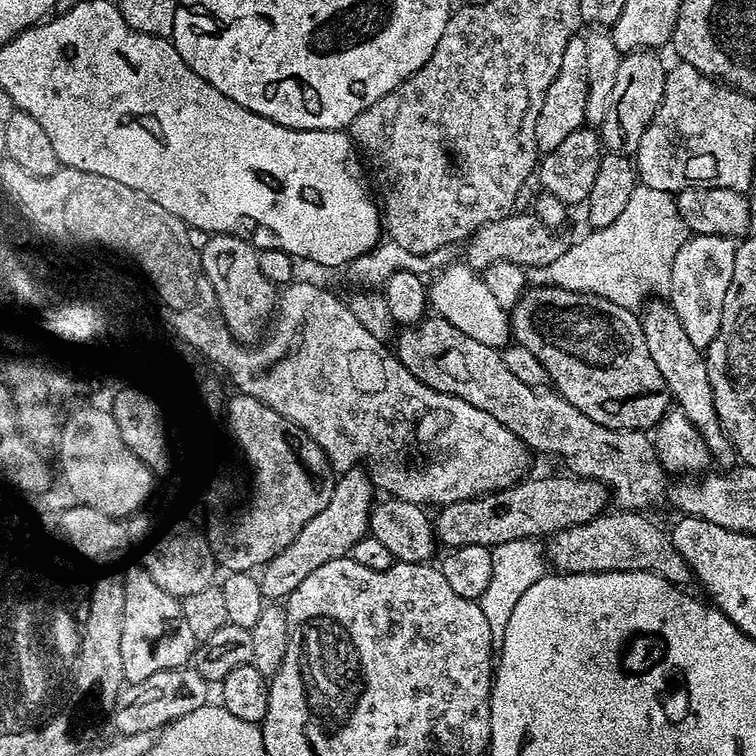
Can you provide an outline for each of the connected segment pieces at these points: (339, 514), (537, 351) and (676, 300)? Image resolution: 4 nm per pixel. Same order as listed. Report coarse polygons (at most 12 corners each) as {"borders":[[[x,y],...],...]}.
{"borders":[[[357,466],[326,510],[264,565],[265,601],[283,601],[369,535],[374,480]],[[532,286],[515,341],[598,426],[670,410],[640,316]],[[693,235],[674,258],[670,303],[702,350],[722,326],[737,241]]]}

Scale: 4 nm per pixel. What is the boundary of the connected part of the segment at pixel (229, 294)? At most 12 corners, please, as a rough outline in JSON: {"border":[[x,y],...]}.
{"border":[[209,235],[199,253],[220,313],[255,341],[278,308],[245,237]]}

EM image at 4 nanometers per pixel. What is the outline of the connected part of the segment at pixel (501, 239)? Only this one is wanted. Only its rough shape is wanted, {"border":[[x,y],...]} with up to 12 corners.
{"border":[[535,214],[482,226],[466,244],[475,270],[562,258],[569,241]]}

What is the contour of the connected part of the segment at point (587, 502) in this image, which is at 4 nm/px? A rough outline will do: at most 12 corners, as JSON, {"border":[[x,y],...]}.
{"border":[[530,476],[447,504],[448,548],[493,548],[584,525],[610,504],[600,480]]}

